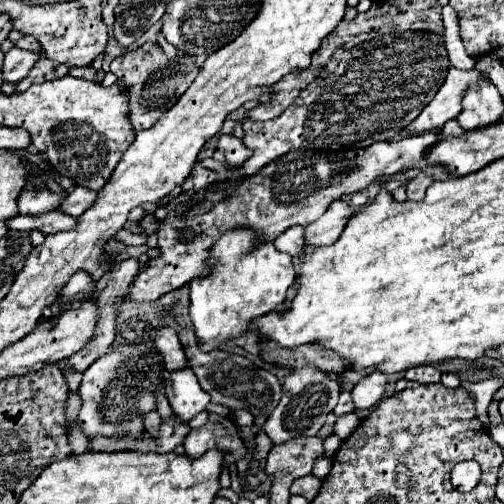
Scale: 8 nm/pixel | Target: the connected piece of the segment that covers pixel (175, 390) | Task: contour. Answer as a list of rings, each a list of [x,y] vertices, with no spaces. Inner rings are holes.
[[[179,369],[171,371],[167,383],[165,383],[167,399],[171,403],[171,409],[181,421],[193,419],[197,413],[205,411],[209,403],[209,395],[201,389],[195,373],[191,369]]]

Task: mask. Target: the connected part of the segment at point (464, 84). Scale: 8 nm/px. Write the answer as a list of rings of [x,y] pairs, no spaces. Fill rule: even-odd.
[[[475,67],[469,71],[449,69],[445,83],[441,85],[433,101],[421,111],[421,115],[407,129],[413,133],[431,131],[431,129],[443,127],[445,121],[455,119],[461,113],[461,101],[465,97],[465,89],[479,83],[481,79],[487,79],[487,75],[483,75]]]

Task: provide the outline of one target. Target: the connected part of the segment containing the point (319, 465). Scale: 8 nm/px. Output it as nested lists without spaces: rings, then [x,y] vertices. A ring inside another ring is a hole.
[[[328,458],[317,459],[314,463],[312,474],[317,478],[323,480],[331,469],[331,463],[331,460]]]

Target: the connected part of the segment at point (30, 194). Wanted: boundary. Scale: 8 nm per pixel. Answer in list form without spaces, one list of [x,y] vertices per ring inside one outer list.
[[[47,187],[27,189],[19,197],[19,213],[21,215],[41,215],[41,213],[53,211],[59,207],[59,203],[65,197],[67,197],[67,193],[61,197],[61,195],[55,195],[53,191],[49,191]]]

